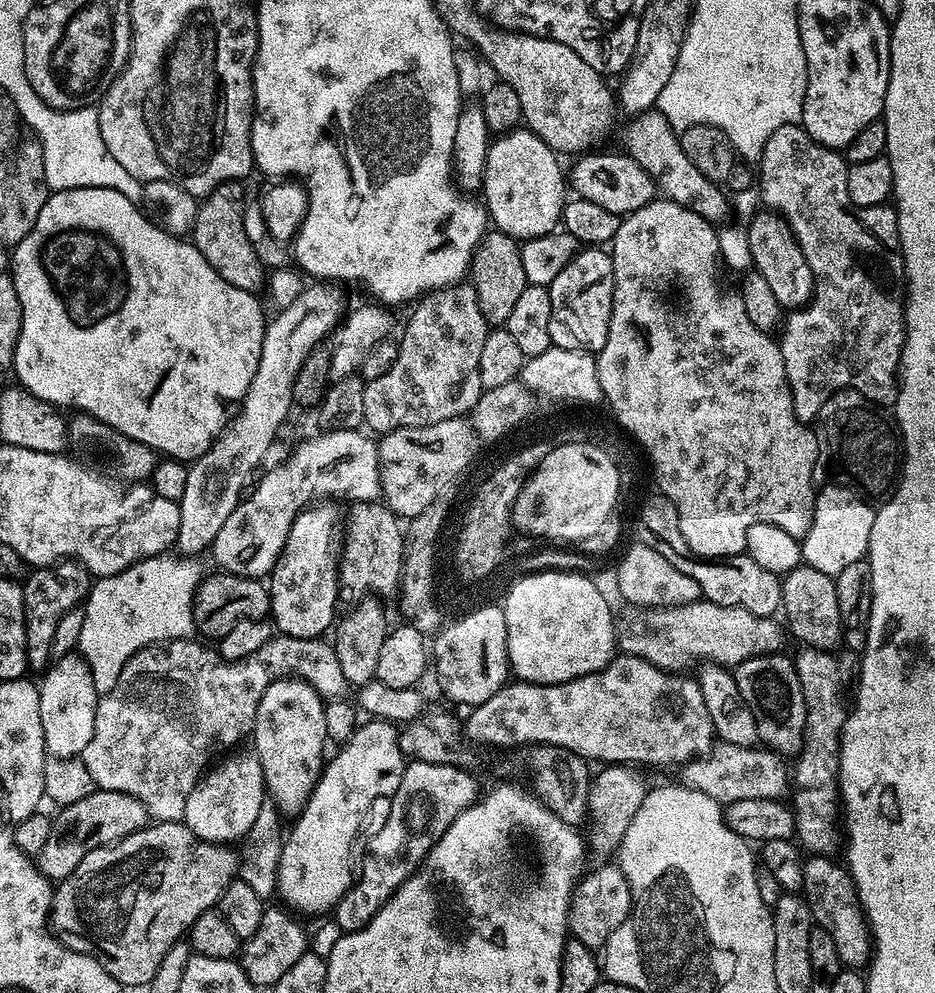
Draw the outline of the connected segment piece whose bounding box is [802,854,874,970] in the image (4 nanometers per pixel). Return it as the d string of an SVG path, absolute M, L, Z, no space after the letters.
M809 855L804 861L804 886L802 895L812 911L813 921L834 938L841 965L848 970L860 970L869 963L874 944L870 939L870 929L864 907L856 893L856 883L843 863L835 864L835 859Z

